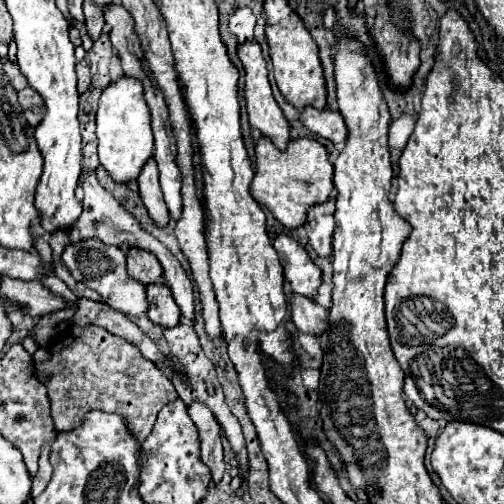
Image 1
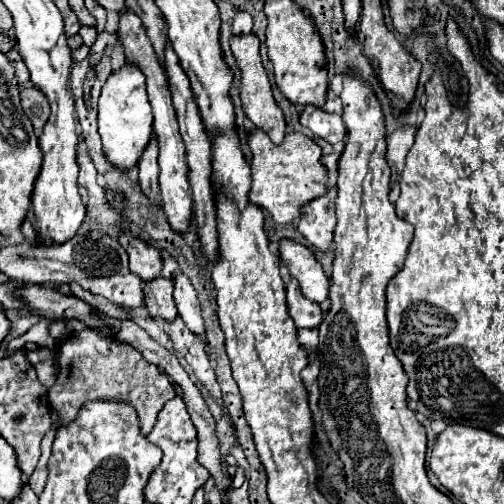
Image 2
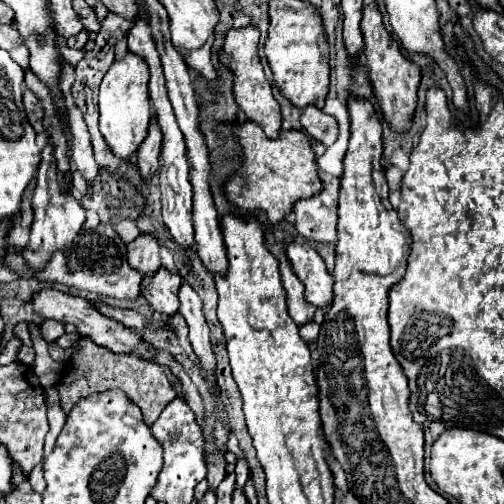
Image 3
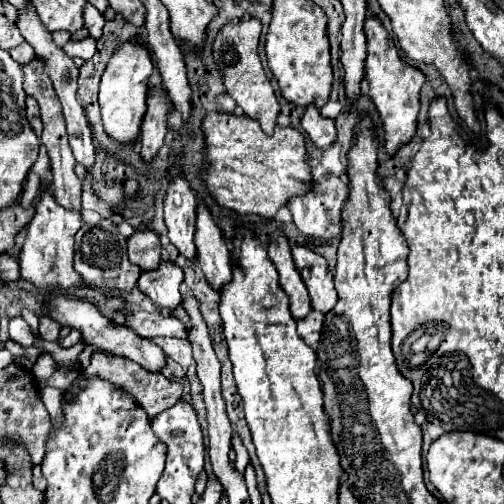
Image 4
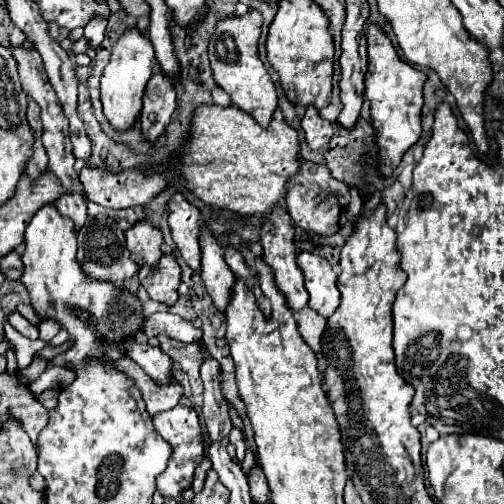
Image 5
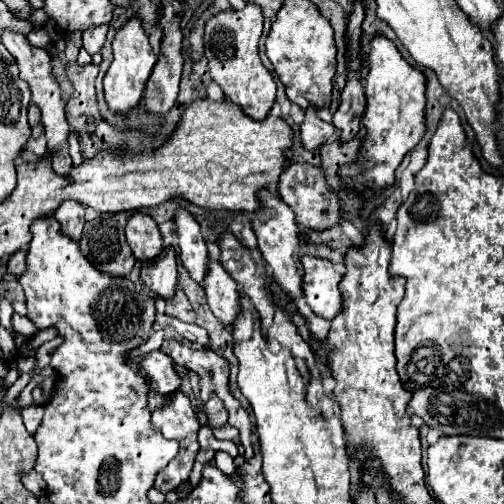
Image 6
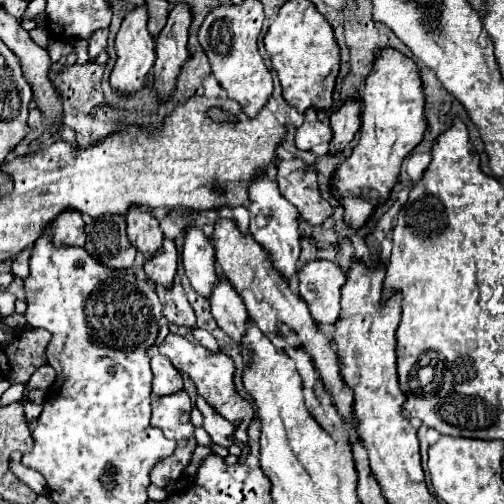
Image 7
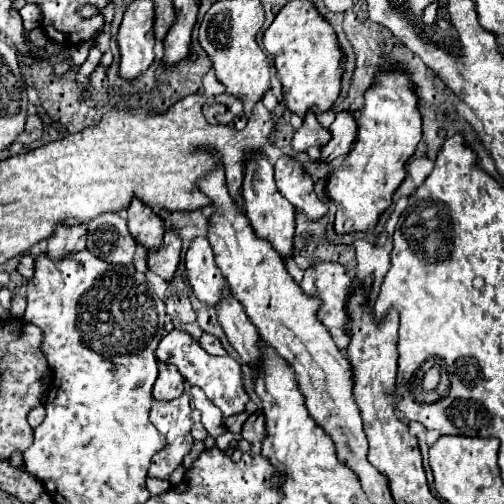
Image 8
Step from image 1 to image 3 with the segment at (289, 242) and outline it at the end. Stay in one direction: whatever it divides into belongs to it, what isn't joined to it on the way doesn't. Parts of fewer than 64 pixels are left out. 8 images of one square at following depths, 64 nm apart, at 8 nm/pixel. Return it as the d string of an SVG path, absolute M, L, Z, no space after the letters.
M288 244L286 246L288 262L294 270L294 274L304 284L306 300L318 308L332 302L332 276L328 274L322 258L310 244Z

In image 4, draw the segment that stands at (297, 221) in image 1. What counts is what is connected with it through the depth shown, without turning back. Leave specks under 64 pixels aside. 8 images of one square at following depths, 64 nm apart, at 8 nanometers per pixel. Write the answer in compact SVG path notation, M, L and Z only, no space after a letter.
M212 112L204 122L208 146L208 170L202 176L206 190L214 200L238 214L260 214L274 218L282 206L292 198L304 196L312 188L310 160L306 154L306 140L294 128L274 128L272 136L266 136L248 116L234 116L228 112Z

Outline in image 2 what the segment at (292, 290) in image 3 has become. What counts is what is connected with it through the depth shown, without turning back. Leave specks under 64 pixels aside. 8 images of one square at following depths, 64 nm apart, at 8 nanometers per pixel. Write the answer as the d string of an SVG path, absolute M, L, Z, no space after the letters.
M296 280L288 282L286 292L288 292L288 310L290 310L290 316L296 324L296 328L308 328L308 330L318 328L324 318L320 304L304 298L298 290Z

